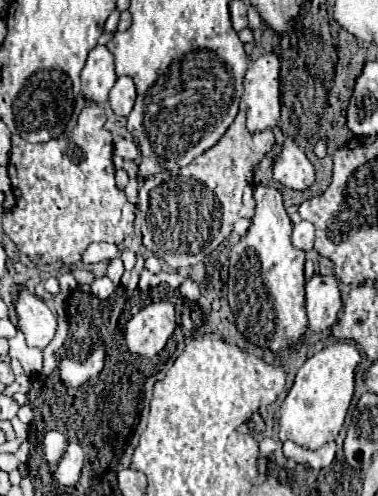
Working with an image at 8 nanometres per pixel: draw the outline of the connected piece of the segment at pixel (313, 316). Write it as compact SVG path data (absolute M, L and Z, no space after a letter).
M314 275L306 283L306 311L310 329L320 333L338 321L342 309L338 279L334 275Z

